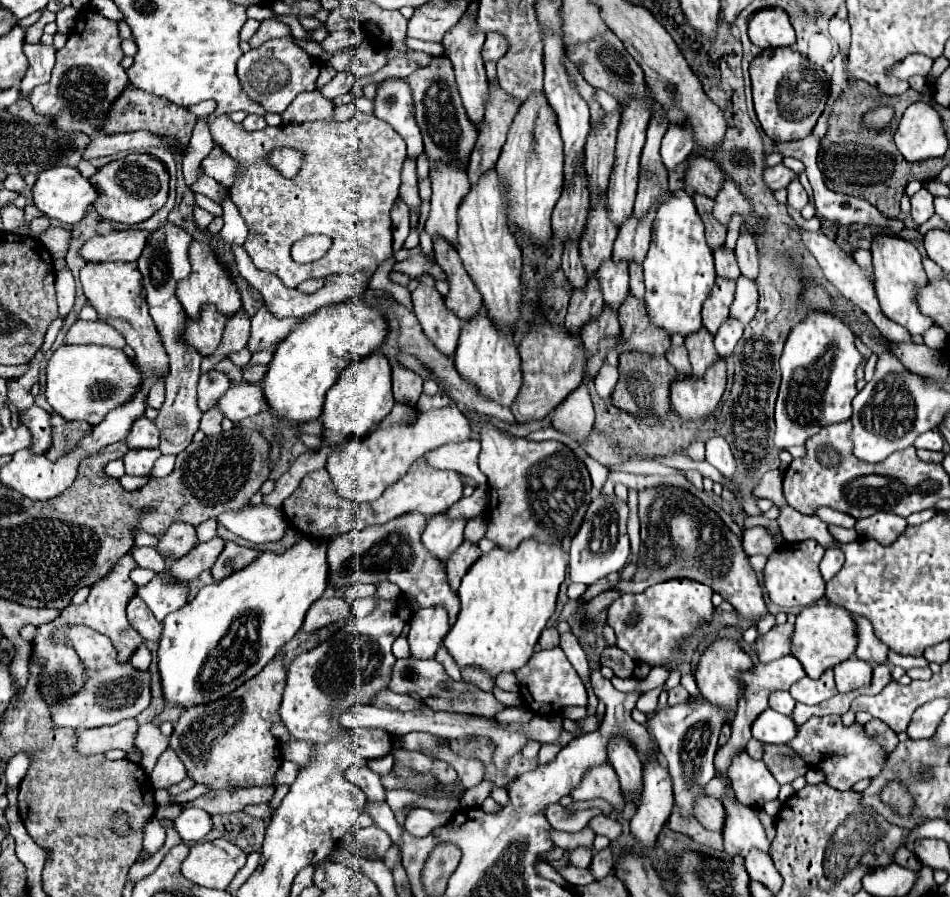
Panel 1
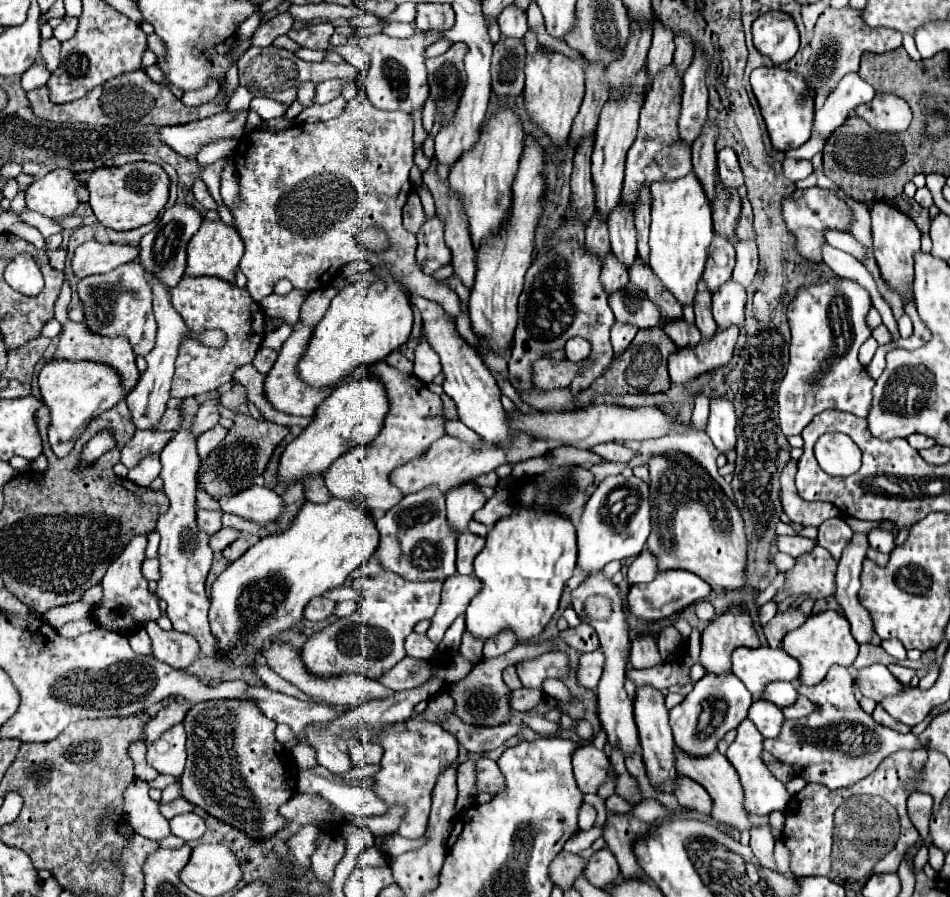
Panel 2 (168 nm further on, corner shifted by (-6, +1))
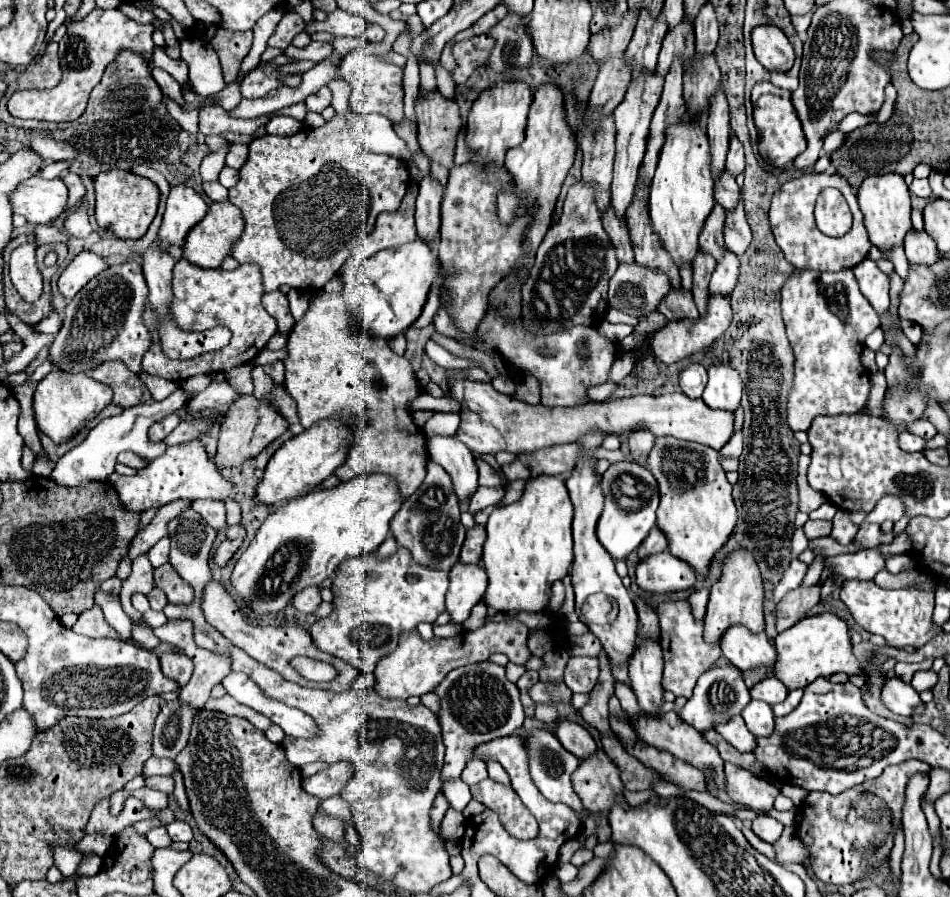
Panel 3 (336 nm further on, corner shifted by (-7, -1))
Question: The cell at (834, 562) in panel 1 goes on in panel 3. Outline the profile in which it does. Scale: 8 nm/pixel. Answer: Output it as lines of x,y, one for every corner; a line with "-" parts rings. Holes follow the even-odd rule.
838,511
834,515
834,519
832,519
832,533
830,533
830,537
834,541
838,541
840,545
842,543
846,545
846,543
850,543
854,539
856,531
858,531
858,527
848,519
848,515
844,511

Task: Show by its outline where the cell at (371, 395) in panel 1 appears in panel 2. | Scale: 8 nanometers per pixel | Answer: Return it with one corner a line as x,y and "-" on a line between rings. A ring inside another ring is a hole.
375,377
363,381
351,381
349,385
339,385
313,415
313,421
303,429
299,437
295,437
279,459
277,481
293,483
301,481
309,475
323,475
333,461
337,461
349,449
369,443
375,439
383,427
383,419
387,415
387,393
383,383

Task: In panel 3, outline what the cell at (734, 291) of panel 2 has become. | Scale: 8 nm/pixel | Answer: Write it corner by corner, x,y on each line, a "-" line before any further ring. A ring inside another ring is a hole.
726,251
724,259
716,265
716,271
712,273
710,293
712,295
730,297
732,295
732,289
736,287
738,273
740,273
740,261
738,261
738,257
732,255
730,251

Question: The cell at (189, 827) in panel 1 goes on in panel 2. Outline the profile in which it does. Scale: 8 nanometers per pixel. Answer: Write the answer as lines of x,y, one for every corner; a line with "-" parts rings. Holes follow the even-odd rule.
183,813
169,821
171,835
181,837
185,841
197,841
205,833
205,821
195,813

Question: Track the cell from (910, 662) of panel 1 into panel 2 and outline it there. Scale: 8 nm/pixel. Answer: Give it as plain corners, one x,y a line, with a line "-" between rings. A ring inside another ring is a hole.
887,639
887,641
881,641
881,647
883,647
889,655
893,655
895,659
905,659
905,657
907,657
905,647
903,647
897,639

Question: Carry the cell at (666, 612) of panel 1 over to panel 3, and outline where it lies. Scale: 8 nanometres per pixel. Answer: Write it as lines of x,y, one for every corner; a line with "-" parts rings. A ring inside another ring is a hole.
664,551
638,563
636,583
648,593
678,593
694,589
698,579
688,563

